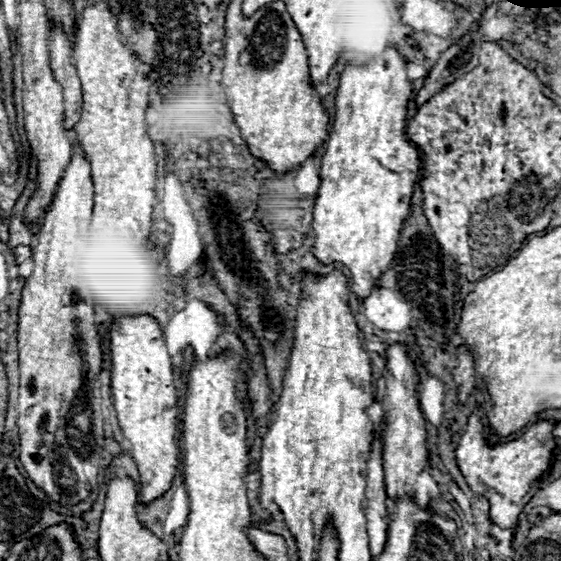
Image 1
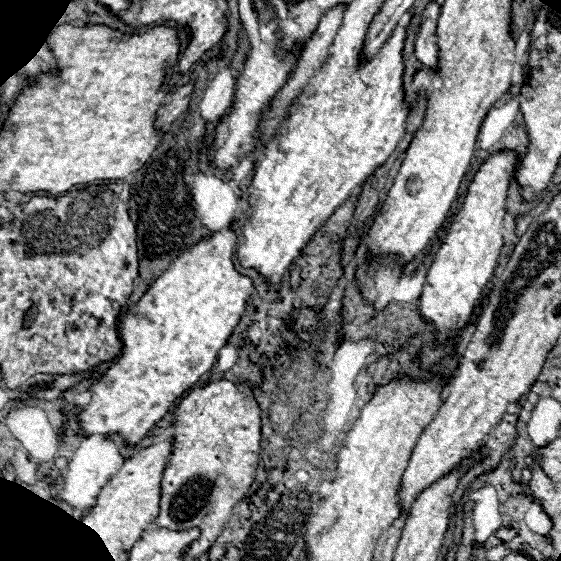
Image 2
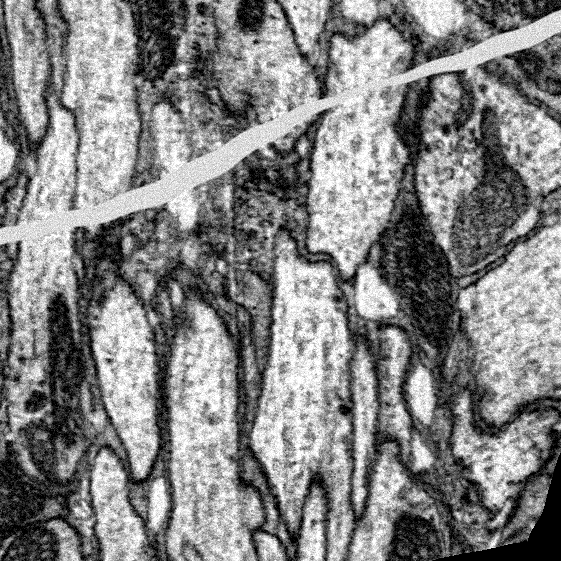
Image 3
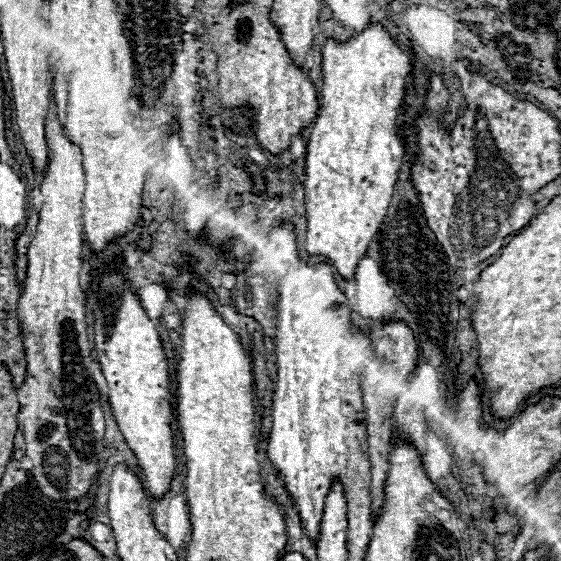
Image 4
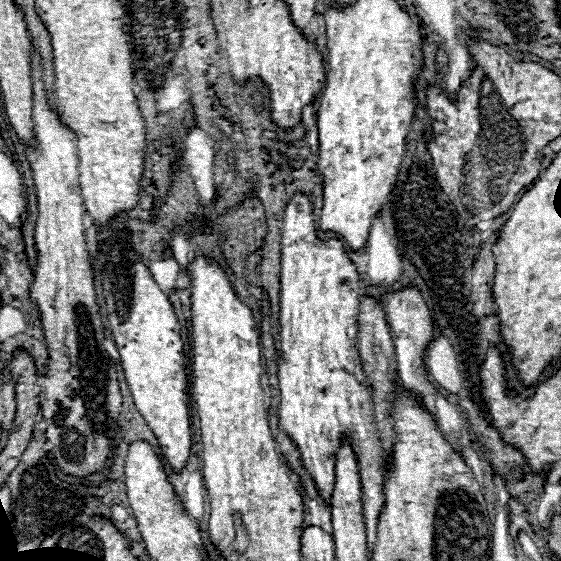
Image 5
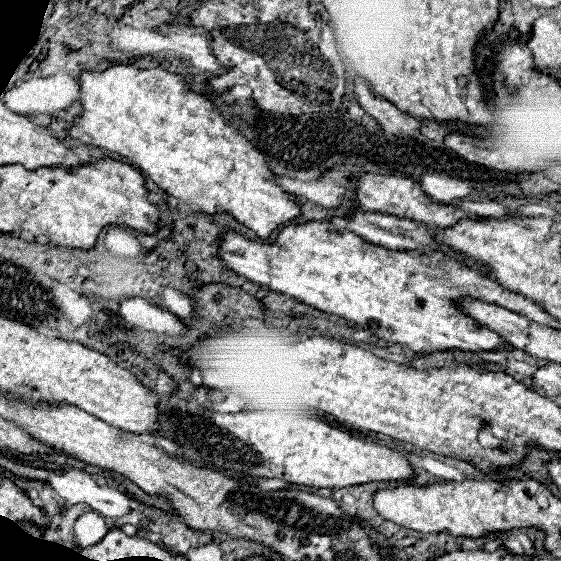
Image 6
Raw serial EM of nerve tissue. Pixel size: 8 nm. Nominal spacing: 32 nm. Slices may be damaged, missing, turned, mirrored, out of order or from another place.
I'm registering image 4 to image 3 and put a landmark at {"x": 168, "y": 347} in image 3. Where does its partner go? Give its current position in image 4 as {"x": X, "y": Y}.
{"x": 178, "y": 366}

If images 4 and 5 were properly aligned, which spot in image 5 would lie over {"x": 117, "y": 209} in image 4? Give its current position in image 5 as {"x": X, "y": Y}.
{"x": 118, "y": 192}

